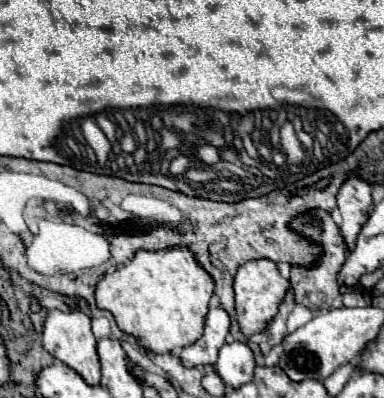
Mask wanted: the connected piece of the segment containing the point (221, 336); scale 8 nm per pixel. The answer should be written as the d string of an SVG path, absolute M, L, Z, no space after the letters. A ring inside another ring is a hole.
M211 306L207 314L207 324L203 330L203 336L185 346L181 352L181 360L185 366L205 366L205 364L215 364L219 348L225 344L225 336L231 330L231 320L225 308L221 306Z

